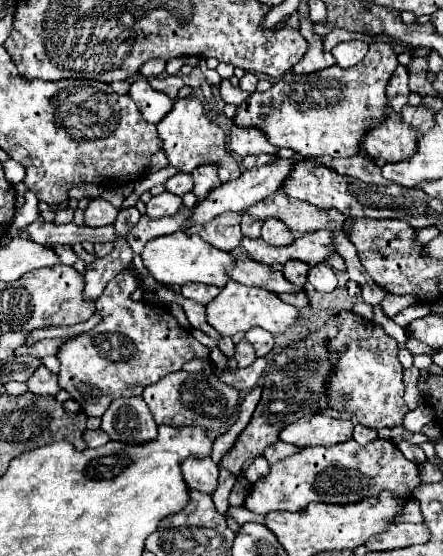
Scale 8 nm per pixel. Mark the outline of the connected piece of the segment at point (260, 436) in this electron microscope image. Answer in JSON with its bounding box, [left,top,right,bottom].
[220,317,338,477]

